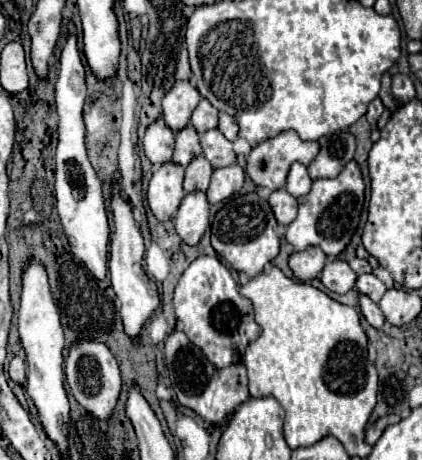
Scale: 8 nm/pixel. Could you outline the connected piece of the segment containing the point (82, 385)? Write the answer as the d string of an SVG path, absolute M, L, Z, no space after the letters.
M77 338L69 346L69 352L65 358L65 378L73 396L85 410L89 410L99 420L109 418L121 392L121 376L119 376L119 364L105 344Z

